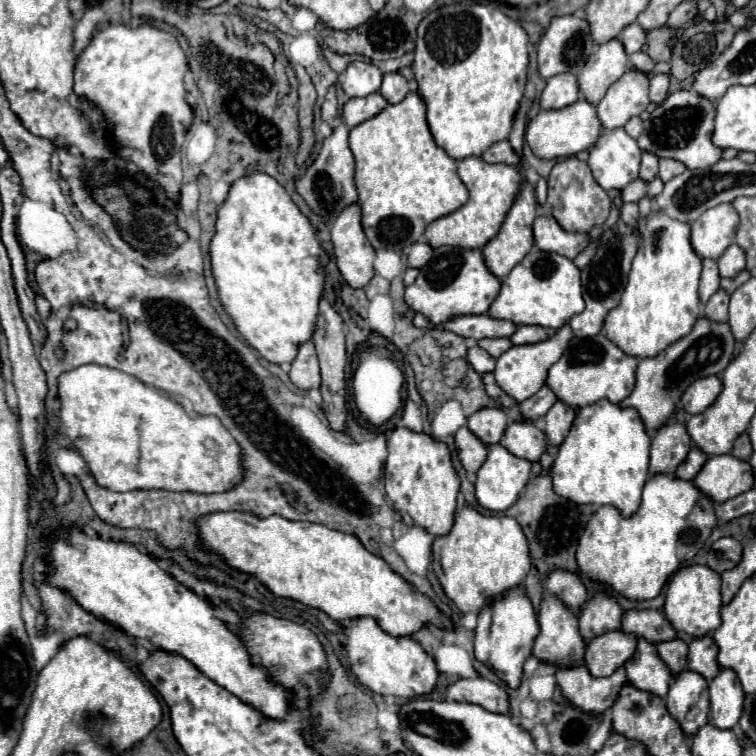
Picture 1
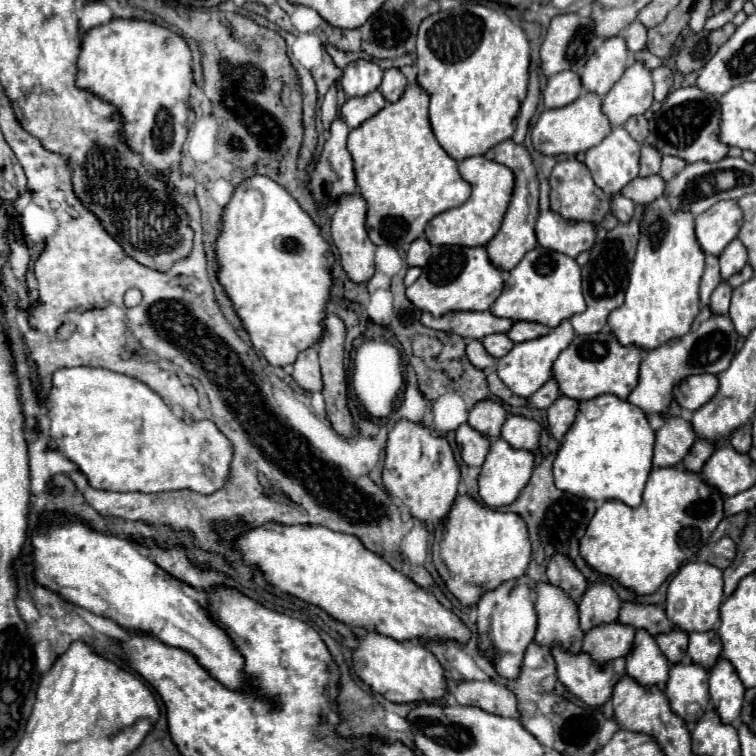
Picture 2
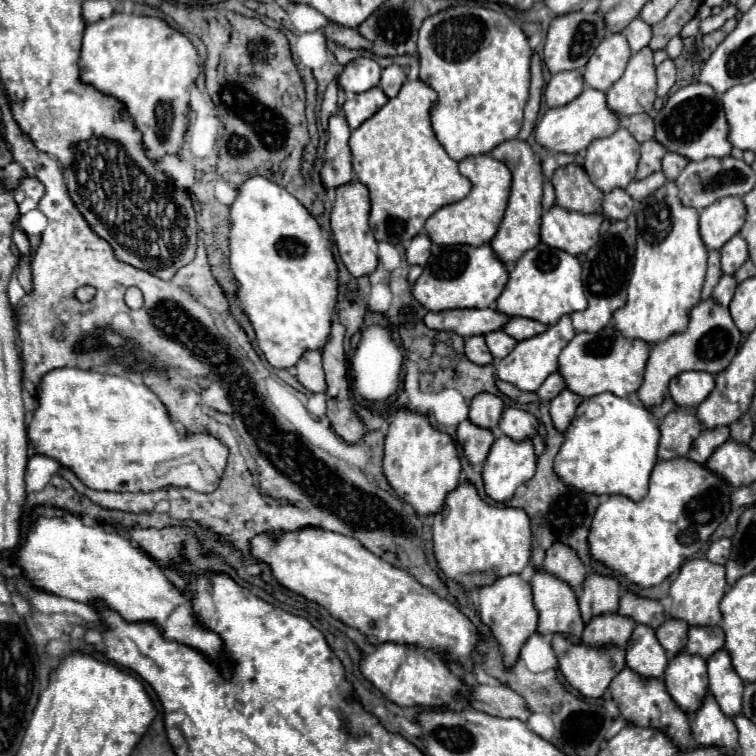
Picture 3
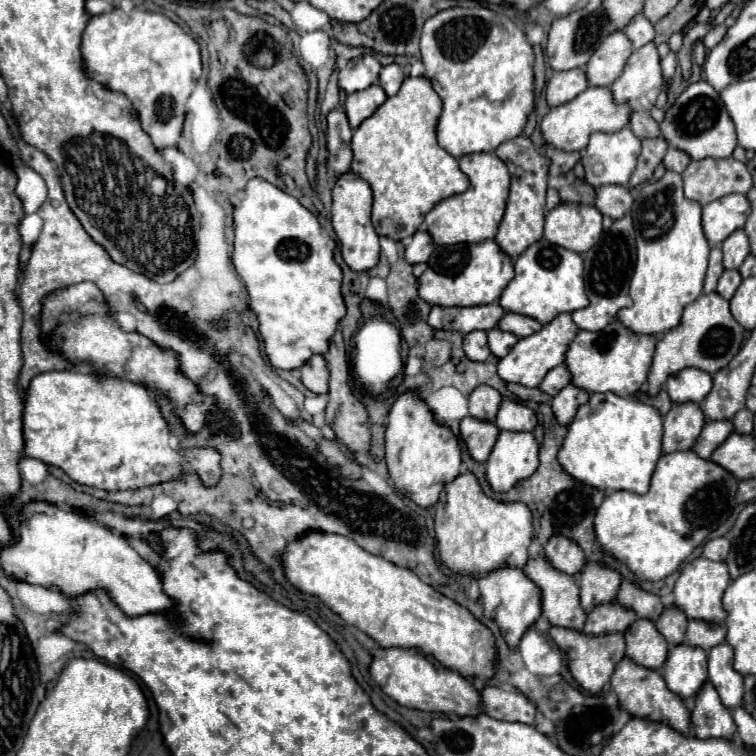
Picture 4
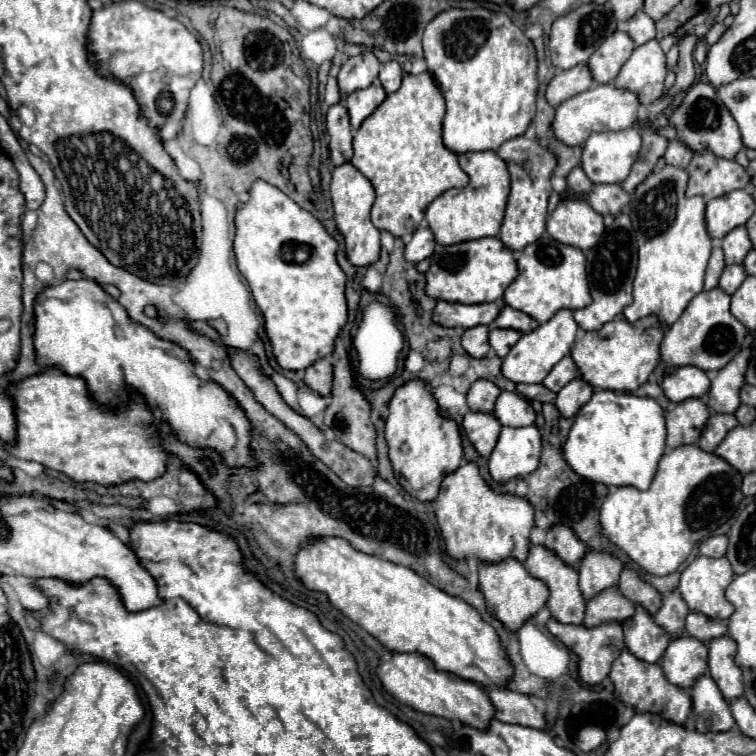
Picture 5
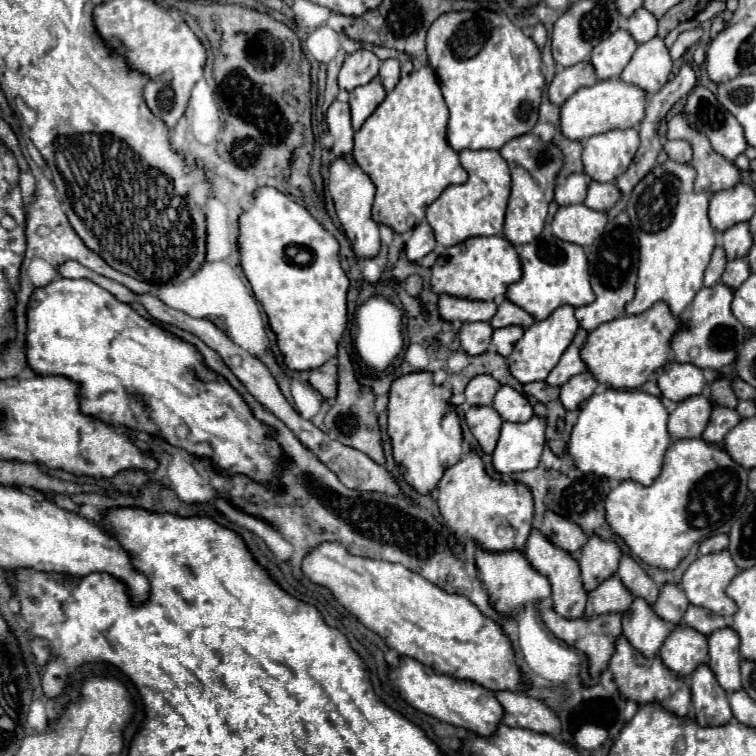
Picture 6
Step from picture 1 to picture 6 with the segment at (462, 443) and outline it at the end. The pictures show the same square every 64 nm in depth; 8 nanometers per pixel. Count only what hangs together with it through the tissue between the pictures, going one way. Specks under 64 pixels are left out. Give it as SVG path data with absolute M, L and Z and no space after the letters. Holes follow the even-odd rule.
M472 406L464 418L466 418L470 432L480 442L482 450L492 454L492 450L496 448L498 436L500 436L502 422L504 422L500 414L492 406Z

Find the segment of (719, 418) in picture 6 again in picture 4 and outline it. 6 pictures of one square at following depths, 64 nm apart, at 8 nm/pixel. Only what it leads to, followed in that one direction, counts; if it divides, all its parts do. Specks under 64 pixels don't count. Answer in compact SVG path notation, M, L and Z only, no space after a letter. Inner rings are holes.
M708 420L702 434L700 434L700 440L696 440L692 450L698 456L710 458L710 454L728 438L728 434L732 430L734 430L732 420Z

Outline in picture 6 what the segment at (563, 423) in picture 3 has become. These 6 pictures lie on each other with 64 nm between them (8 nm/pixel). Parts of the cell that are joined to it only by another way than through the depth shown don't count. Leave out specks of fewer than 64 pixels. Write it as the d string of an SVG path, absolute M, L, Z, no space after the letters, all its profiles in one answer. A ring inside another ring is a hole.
M582 372L572 376L560 390L560 402L566 408L578 408L586 398L590 398L594 394L598 386L598 380L590 374L590 372Z

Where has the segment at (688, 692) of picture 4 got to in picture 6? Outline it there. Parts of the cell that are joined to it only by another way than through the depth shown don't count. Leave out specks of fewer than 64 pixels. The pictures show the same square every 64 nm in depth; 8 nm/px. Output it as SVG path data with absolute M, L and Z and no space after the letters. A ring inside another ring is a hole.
M678 624L664 640L658 656L670 670L678 672L680 676L688 676L698 664L708 660L708 640L694 628Z

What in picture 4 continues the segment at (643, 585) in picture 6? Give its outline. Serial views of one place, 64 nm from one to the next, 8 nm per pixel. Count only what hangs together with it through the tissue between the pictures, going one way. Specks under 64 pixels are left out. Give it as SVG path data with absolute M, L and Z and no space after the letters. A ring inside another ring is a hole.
M622 580L620 590L618 590L618 602L622 606L628 606L636 612L638 618L648 618L648 620L656 620L660 616L660 612L664 610L660 596L650 594L646 590L642 590L640 586L636 586L630 580Z

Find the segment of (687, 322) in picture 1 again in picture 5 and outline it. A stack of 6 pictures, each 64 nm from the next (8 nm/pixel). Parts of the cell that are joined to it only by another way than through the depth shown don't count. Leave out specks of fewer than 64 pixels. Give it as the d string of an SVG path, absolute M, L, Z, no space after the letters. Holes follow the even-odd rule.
M666 164L660 172L652 172L642 184L636 186L630 204L628 216L632 218L632 226L636 230L638 240L638 270L634 278L634 302L624 308L624 318L636 322L648 314L658 314L664 326L672 326L688 306L688 302L702 290L704 286L704 270L712 252L712 238L706 228L706 200L702 196L686 196L688 188L688 172L684 168Z

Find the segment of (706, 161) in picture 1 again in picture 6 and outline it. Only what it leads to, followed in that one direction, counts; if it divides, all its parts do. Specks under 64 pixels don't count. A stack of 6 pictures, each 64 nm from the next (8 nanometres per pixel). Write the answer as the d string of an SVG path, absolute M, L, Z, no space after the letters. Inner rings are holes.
M700 100L696 104L694 126L700 128L700 132L710 138L712 148L730 162L748 146L738 120L714 100Z

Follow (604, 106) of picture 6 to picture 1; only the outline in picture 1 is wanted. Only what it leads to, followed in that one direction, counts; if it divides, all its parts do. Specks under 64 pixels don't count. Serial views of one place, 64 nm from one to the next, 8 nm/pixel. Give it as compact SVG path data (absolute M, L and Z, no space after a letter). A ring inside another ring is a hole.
M580 98L578 102L560 108L560 110L542 110L536 118L532 118L526 126L526 142L538 158L562 158L574 156L582 150L588 150L596 144L602 134L602 122L596 112L596 104Z

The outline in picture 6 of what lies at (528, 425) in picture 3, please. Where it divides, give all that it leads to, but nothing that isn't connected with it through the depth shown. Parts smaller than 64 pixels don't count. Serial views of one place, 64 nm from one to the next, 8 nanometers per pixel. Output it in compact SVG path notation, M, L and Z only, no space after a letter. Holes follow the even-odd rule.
M506 384L500 386L500 390L496 392L494 408L502 416L502 420L508 420L508 422L524 422L524 420L530 420L530 416L534 414L528 398Z

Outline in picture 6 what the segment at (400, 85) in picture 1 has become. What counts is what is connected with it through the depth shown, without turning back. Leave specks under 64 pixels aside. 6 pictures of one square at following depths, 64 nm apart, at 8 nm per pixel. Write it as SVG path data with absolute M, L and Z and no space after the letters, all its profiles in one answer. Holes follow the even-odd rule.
M394 58L384 60L382 66L380 66L380 80L382 80L384 88L390 92L400 80L400 62L394 60Z

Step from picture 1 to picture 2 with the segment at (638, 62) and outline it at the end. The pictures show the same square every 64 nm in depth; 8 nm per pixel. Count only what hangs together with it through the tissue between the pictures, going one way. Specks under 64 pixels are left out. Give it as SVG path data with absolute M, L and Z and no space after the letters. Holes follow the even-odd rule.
M642 50L640 54L634 54L634 58L636 58L636 60L644 60L644 64L646 64L650 70L654 70L654 68L658 68L658 66L662 64L662 58L660 58L660 56L654 56L652 52L646 52L646 50Z

